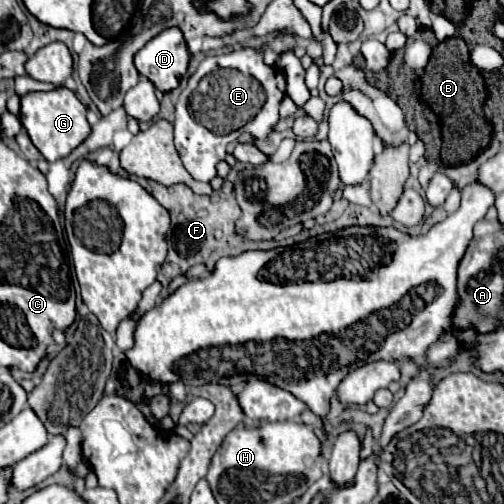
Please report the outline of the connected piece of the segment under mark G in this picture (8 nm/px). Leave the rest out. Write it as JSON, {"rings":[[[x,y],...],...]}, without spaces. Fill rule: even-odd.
{"rings":[[[58,88],[52,92],[30,92],[22,96],[20,102],[22,102],[20,122],[24,130],[28,132],[30,140],[34,142],[34,146],[38,148],[38,152],[48,162],[66,158],[90,134],[90,124],[86,120],[86,108],[76,98],[76,94],[68,88]]]}

